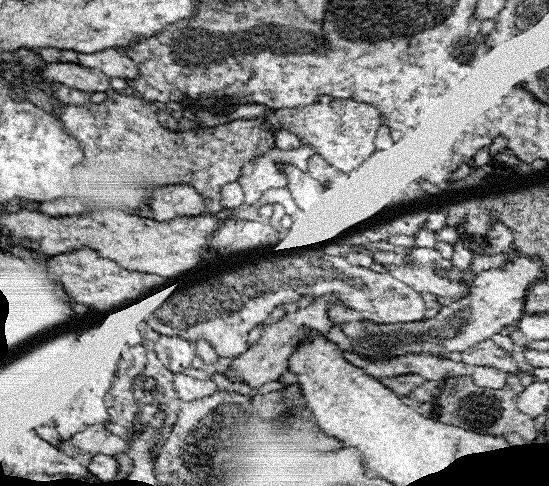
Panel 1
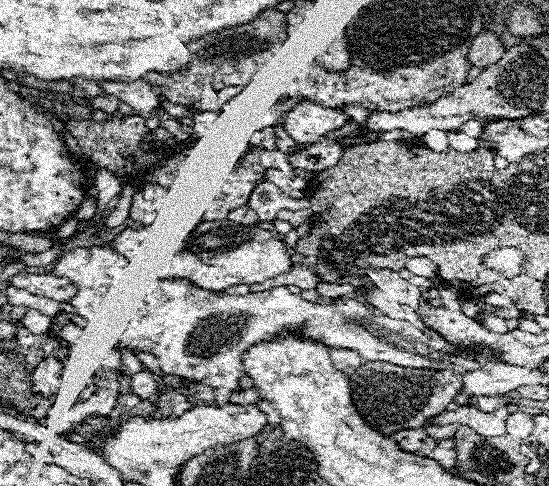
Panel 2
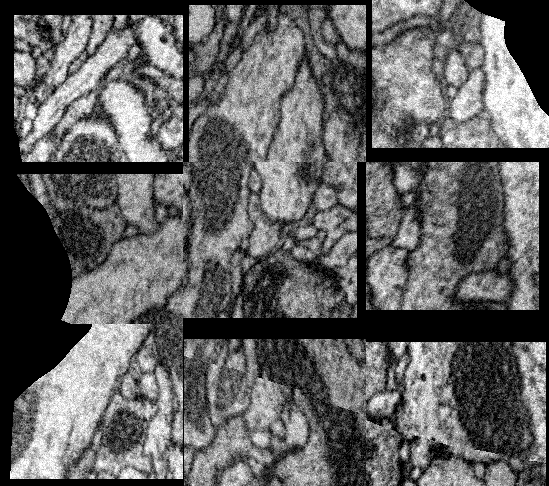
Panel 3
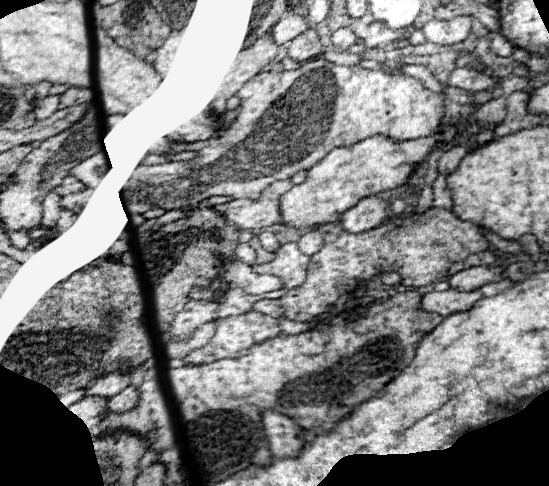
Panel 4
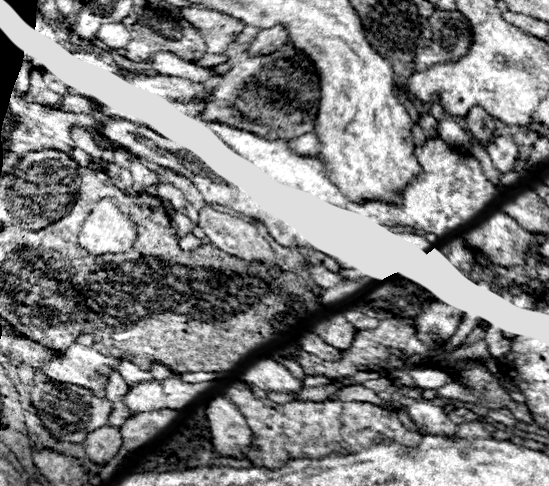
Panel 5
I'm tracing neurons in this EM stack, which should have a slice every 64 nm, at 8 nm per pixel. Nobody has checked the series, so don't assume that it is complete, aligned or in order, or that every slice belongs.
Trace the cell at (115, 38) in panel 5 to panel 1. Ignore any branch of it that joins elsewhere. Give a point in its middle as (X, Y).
(534, 400)

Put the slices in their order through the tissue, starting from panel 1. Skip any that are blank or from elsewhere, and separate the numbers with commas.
1, 4, 3, 2, 5

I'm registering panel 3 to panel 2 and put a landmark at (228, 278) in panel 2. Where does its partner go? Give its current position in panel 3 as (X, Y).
(264, 176)

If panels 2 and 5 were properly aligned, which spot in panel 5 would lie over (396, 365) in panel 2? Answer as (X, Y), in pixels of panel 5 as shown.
(259, 136)

